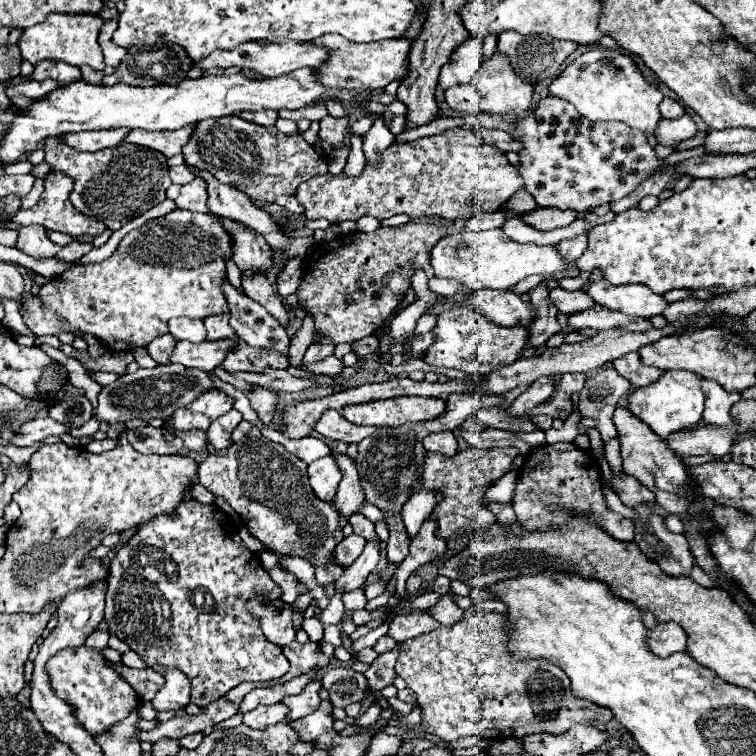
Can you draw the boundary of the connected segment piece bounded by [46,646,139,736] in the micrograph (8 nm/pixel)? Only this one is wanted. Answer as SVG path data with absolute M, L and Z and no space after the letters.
M86 646L60 650L46 662L46 672L50 674L52 690L74 708L80 726L92 736L102 734L102 730L108 730L114 722L122 721L139 704L134 689L104 662L102 654Z

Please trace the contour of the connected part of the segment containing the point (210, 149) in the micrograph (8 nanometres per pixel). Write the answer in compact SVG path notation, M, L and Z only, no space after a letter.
M238 116L198 122L182 154L188 166L208 170L222 184L230 184L248 194L254 206L272 204L278 196L294 194L302 182L328 172L326 158L318 156L300 134L282 134L276 126L264 128Z

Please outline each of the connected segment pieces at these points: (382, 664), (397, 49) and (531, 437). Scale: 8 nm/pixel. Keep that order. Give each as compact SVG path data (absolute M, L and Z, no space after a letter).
M394 648L392 652L380 654L380 656L370 664L370 668L364 672L364 676L366 676L366 680L368 680L368 690L370 690L370 694L376 694L376 692L380 692L384 686L392 684L392 680L396 678L396 672L394 672L396 658L398 658L398 648Z
M326 34L312 44L322 46L328 50L328 60L324 66L314 68L316 76L324 86L332 88L344 88L344 90L384 90L394 78L404 78L408 74L408 52L410 42L404 38L398 40L382 40L382 42L370 42L370 44L358 44L350 42L346 38L340 38L340 34Z
M536 430L536 432L530 432L530 434L526 434L526 432L518 432L518 436L520 436L526 444L530 444L532 448L544 444L544 432L542 432L542 430Z

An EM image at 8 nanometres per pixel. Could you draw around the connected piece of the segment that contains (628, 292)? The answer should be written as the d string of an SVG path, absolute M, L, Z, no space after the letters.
M598 280L582 288L596 304L602 304L610 310L618 310L622 314L634 314L642 318L650 318L654 314L662 314L668 302L648 290L648 286L612 286L608 280Z

